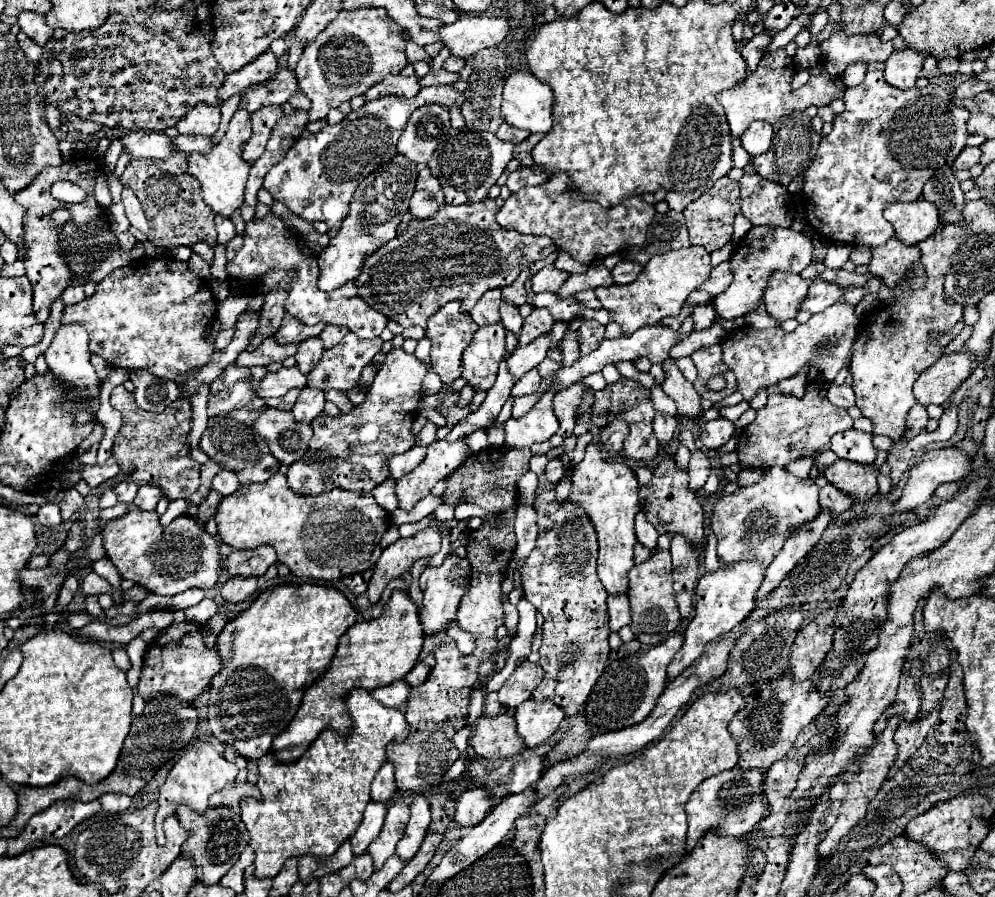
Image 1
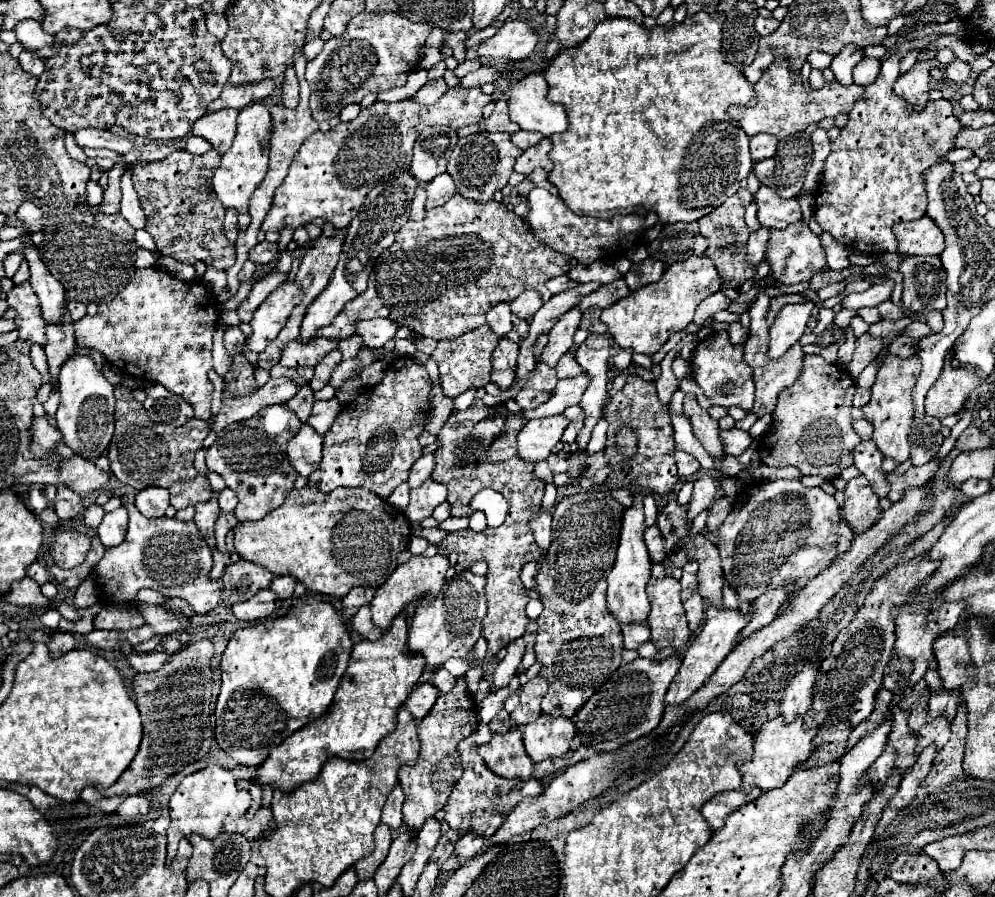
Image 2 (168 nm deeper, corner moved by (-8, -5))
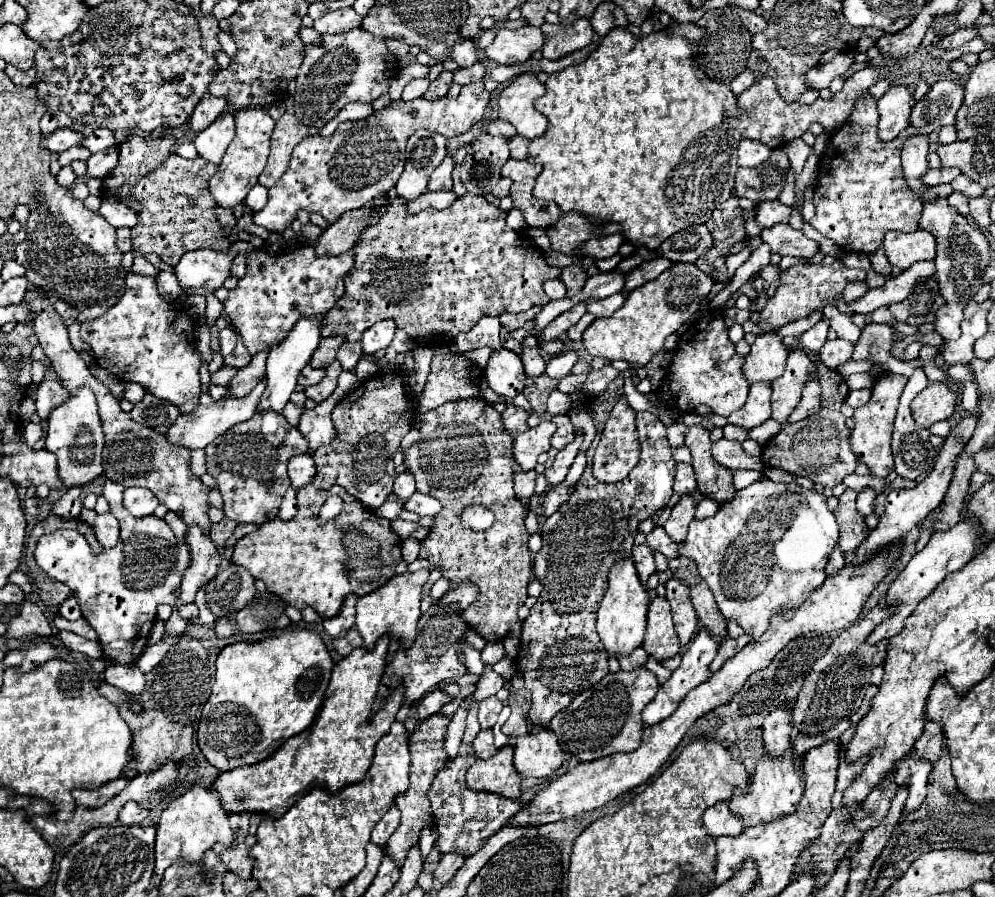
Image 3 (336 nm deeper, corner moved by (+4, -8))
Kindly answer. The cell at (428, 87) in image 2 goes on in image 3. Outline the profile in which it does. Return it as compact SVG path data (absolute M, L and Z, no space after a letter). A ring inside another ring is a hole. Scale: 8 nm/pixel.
M442 71L434 81L432 81L432 85L430 85L430 89L426 91L426 95L424 95L424 99L440 99L440 97L444 97L446 93L448 93L448 89L450 89L450 85L452 85L452 71Z

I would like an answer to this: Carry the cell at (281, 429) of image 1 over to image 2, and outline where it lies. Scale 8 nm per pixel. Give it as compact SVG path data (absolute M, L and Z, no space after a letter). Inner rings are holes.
M302 424L300 430L288 440L286 454L292 468L300 476L308 478L308 474L314 472L322 460L322 436L316 434L308 424Z

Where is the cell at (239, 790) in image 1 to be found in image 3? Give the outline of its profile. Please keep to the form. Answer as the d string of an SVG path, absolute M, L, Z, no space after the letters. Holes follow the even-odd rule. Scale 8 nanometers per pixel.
M246 837L242 845L232 845L232 847L212 847L212 851L222 859L222 863L226 865L226 869L230 873L236 873L240 879L250 879L250 871L252 871L252 859L248 857L250 855L250 849L254 847L256 843L256 837Z

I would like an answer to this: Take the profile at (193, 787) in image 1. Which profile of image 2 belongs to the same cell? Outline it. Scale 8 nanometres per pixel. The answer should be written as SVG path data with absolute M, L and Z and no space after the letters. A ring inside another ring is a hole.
M208 766L204 770L198 770L194 774L188 774L180 786L176 788L176 792L170 798L170 818L172 824L168 828L168 862L174 860L176 856L176 848L182 836L188 836L192 832L204 836L204 838L214 838L216 834L222 832L222 824L226 816L242 816L248 806L250 806L250 798L248 792L240 792L236 786L236 780L232 776L232 772L224 766Z

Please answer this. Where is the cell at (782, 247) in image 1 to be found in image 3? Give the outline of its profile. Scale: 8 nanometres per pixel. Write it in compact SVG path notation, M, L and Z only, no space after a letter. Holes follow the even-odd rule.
M774 225L770 229L762 229L762 241L770 245L772 253L784 255L794 255L794 257L814 257L818 253L818 243L804 237L802 231L798 229L786 229L778 233L778 227L790 227L790 225Z

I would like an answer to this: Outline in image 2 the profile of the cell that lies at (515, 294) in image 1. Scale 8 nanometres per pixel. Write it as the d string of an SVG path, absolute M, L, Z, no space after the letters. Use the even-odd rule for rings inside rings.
M528 288L528 290L524 290L516 300L512 300L510 306L512 306L512 312L514 312L518 318L530 318L530 316L534 316L534 312L542 306L542 298L540 298L540 294L538 294L536 290Z

